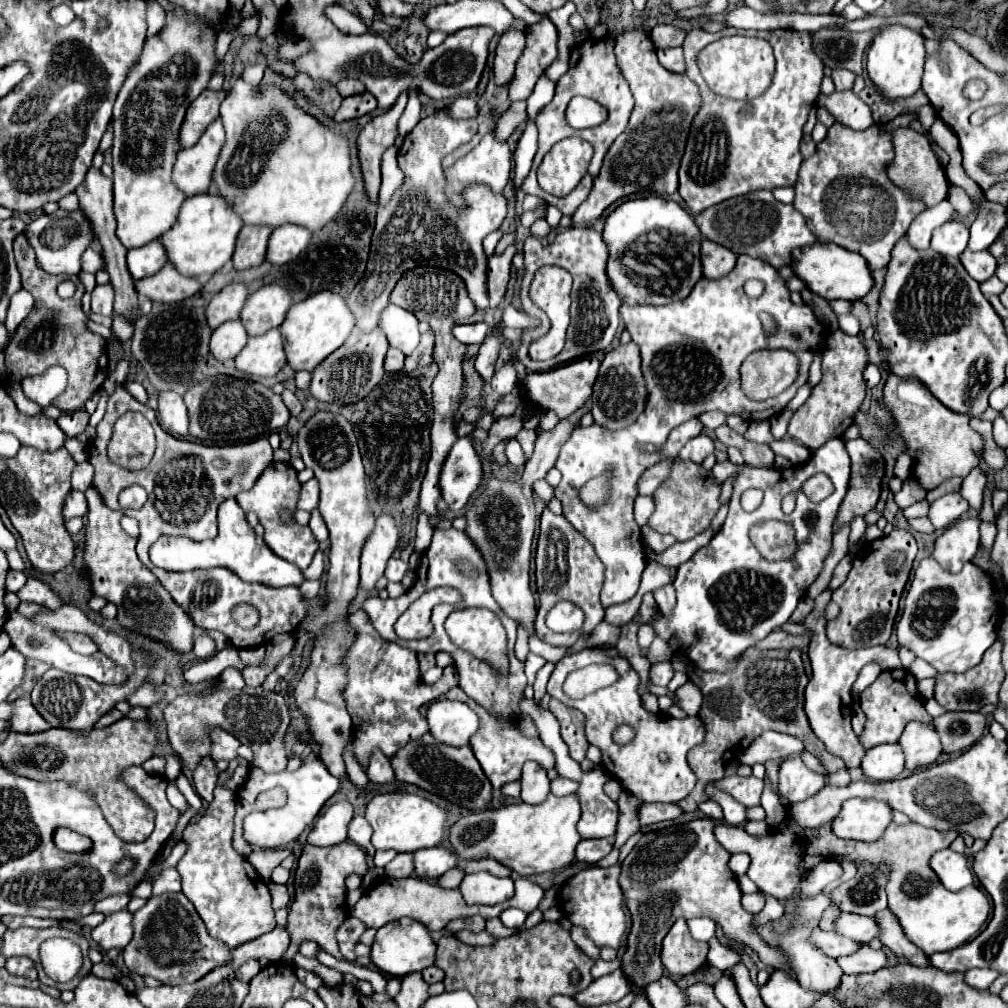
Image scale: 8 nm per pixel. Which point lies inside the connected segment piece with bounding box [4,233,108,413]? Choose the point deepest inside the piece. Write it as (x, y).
(55, 333)

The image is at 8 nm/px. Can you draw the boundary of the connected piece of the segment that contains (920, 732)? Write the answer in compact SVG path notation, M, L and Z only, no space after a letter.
M910 721L898 743L906 753L908 771L918 771L932 765L942 753L942 741L932 723Z

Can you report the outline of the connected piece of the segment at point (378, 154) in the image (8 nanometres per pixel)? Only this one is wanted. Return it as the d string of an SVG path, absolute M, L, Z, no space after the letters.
M406 93L398 97L398 101L384 115L374 117L366 123L366 127L358 135L358 157L362 163L362 175L366 181L368 195L378 197L380 189L380 161L388 147L394 145L398 135L398 119L406 105Z

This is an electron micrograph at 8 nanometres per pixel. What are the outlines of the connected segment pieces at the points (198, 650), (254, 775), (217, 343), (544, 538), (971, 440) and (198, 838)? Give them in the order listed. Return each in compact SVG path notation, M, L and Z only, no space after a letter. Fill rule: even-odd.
M198 635L196 643L194 643L194 653L198 657L212 657L212 655L218 653L216 651L216 643L210 637L206 637L206 635Z
M314 759L310 763L302 763L296 771L280 771L280 773L264 773L262 769L252 769L244 781L244 785L238 789L240 797L244 801L254 801L260 793L272 789L272 787L284 787L288 793L288 805L282 809L268 809L268 811L252 811L244 819L244 839L250 845L272 849L272 847L284 847L292 841L296 841L302 831L314 821L320 807L338 791L340 779L336 779L326 765L320 759Z
M240 319L228 321L228 323L222 323L218 329L214 329L210 351L218 361L228 361L228 359L234 359L244 349L246 341L248 341L248 333L242 321Z
M544 509L540 519L540 537L536 549L536 585L538 585L538 615L534 621L536 635L554 647L570 647L580 633L592 633L598 623L604 621L604 607L600 603L600 592L604 581L605 567L598 559L592 545L572 527L572 523L564 515L554 515L550 509ZM568 599L576 603L586 619L580 633L554 633L544 625L546 613L560 601Z
M890 375L884 385L884 403L896 417L894 423L908 449L924 449L924 453L912 465L914 477L924 489L934 489L952 477L964 479L974 467L980 465L986 449L984 437L970 427L968 415L960 415L944 407L940 401L936 401L936 397L932 397L932 393L928 393L928 389L924 389L924 385L920 385L920 381Z
M216 787L214 801L208 805L208 811L202 815L202 819L186 827L182 841L188 847L176 865L182 877L182 893L196 907L208 933L226 943L230 949L244 945L276 927L266 883L256 873L256 869L252 869L248 859L236 853L232 847L234 811L234 791L226 787Z

